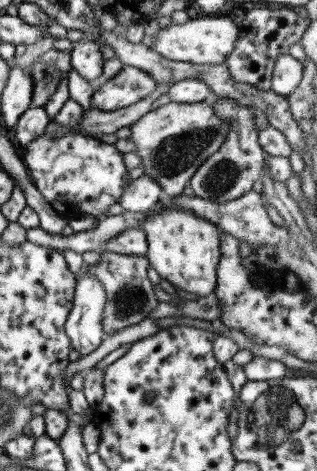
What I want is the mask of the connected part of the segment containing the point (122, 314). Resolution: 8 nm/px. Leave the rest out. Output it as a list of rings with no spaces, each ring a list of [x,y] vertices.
[[[102,252],[101,259],[93,266],[83,265],[81,271],[101,283],[105,291],[105,308],[101,330],[104,334],[123,330],[125,326],[133,326],[149,318],[151,311],[157,307],[155,293],[146,274],[148,260],[146,256],[117,254],[115,252]]]

